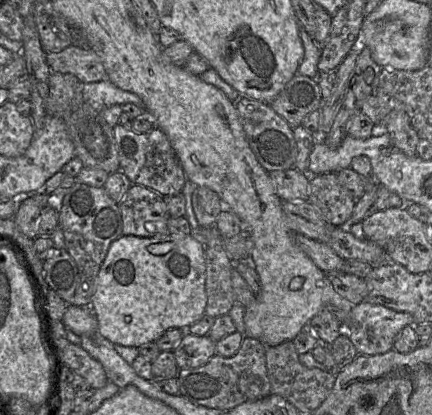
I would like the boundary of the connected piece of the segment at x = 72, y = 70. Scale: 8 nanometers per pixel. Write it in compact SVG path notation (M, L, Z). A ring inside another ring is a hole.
M71 44L59 52L47 53L46 61L51 71L72 74L82 83L106 79L102 60L92 49L83 49Z

